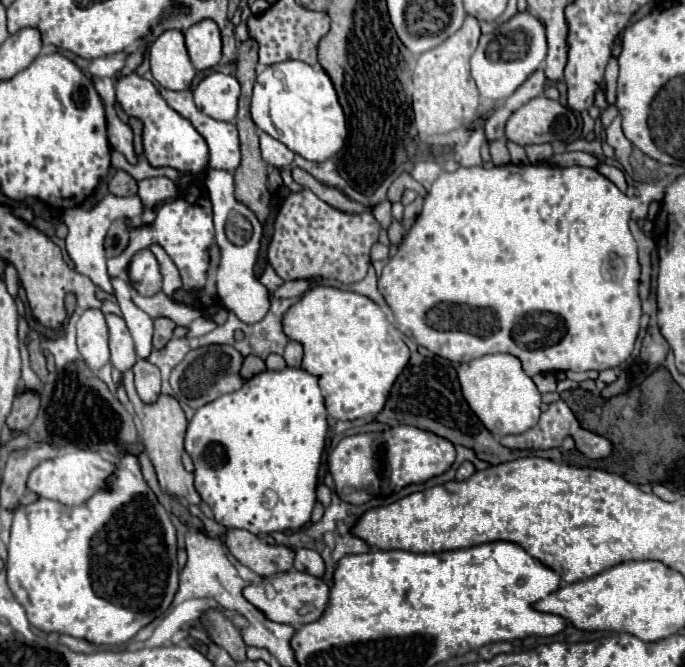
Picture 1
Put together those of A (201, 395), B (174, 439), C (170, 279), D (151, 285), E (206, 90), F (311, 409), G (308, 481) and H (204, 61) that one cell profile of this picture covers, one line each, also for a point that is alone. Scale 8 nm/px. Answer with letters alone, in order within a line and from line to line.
A
B
C
D
E
F G
H

